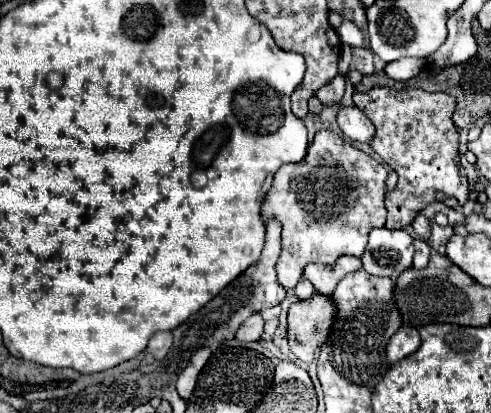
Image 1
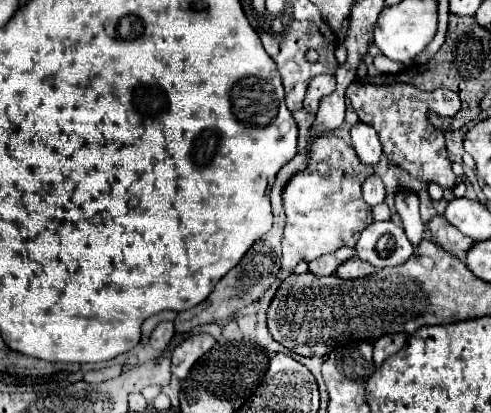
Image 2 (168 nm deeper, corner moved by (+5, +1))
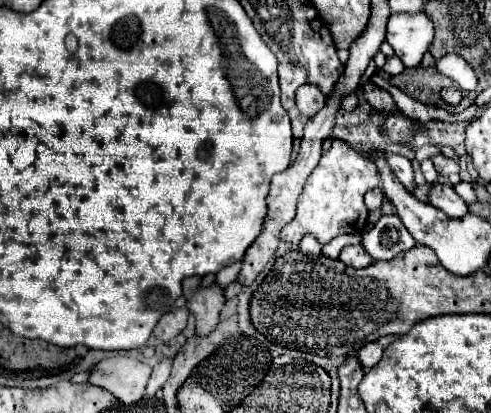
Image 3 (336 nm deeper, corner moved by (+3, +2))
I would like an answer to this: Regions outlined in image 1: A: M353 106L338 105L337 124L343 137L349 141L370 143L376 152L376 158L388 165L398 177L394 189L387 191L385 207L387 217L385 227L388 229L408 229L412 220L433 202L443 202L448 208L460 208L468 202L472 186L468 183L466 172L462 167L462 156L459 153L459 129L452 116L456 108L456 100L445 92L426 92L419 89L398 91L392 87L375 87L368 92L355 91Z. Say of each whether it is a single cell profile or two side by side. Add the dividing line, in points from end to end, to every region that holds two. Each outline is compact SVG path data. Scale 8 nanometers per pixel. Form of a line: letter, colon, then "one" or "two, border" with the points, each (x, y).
A: two, border (354, 105), (374, 126), (370, 143)

